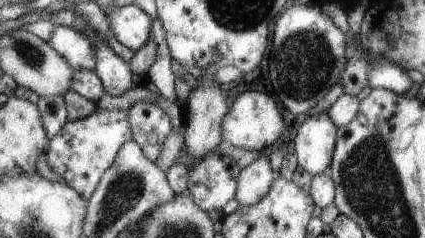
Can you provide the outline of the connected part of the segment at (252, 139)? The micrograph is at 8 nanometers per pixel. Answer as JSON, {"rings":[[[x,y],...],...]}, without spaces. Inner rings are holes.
{"rings":[[[244,92],[236,97],[230,111],[226,112],[221,128],[224,145],[232,145],[246,151],[266,152],[266,146],[278,140],[282,120],[268,95],[262,92]]]}

